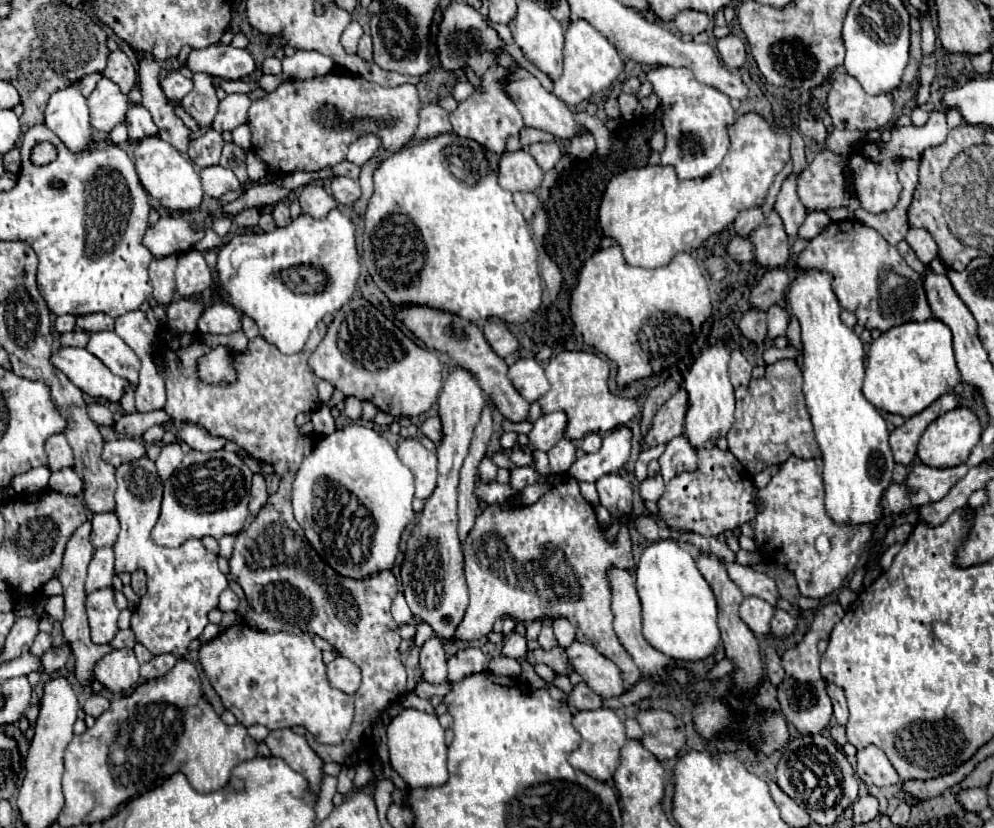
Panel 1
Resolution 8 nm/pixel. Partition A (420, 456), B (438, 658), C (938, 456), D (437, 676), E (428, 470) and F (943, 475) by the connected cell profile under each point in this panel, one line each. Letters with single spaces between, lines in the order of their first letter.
A E
B D
C
F

